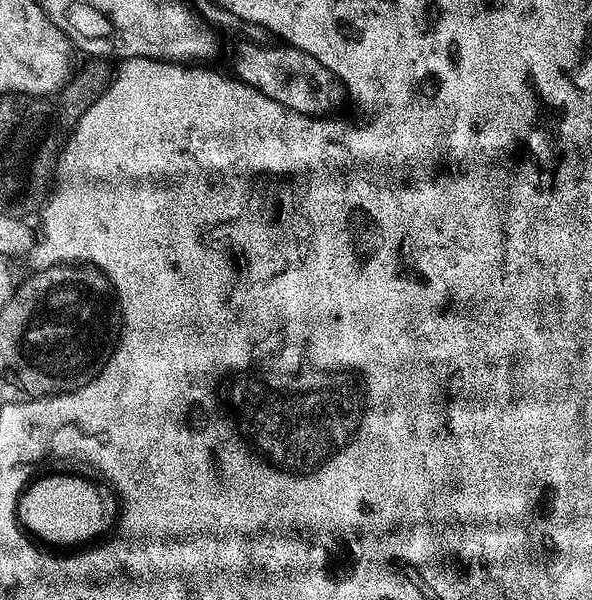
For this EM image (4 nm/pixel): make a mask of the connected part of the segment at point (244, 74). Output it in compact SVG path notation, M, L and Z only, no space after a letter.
M246 44L243 52L234 60L233 75L243 85L251 84L254 87L251 89L257 95L276 101L285 111L315 118L337 113L334 111L341 106L342 99L347 99L348 91L336 73L328 70L328 66L316 62L312 54L304 54L304 50L289 46L274 47L261 48L255 44Z

